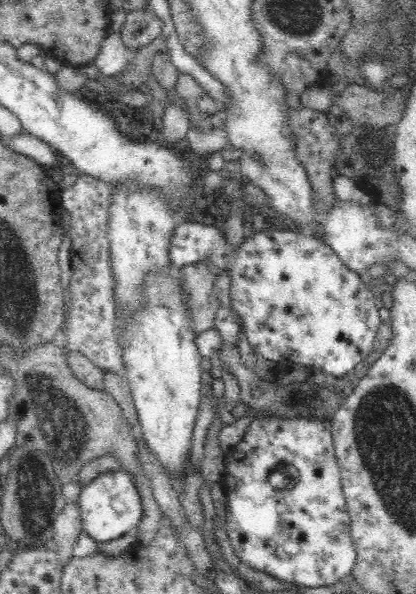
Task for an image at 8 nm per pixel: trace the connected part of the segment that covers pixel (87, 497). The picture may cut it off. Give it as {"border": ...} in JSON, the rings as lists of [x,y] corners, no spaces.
{"border":[[[121,467],[102,473],[91,483],[82,486],[77,502],[81,512],[82,530],[87,532],[89,538],[99,543],[118,539],[130,532],[138,526],[143,515],[141,498],[133,476]]]}

